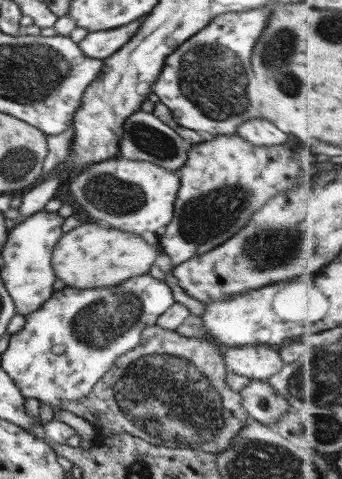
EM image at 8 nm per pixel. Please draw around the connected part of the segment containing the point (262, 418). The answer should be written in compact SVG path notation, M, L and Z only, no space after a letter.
M250 379L238 394L240 404L247 411L248 416L263 425L274 427L282 414L291 408L265 380Z

